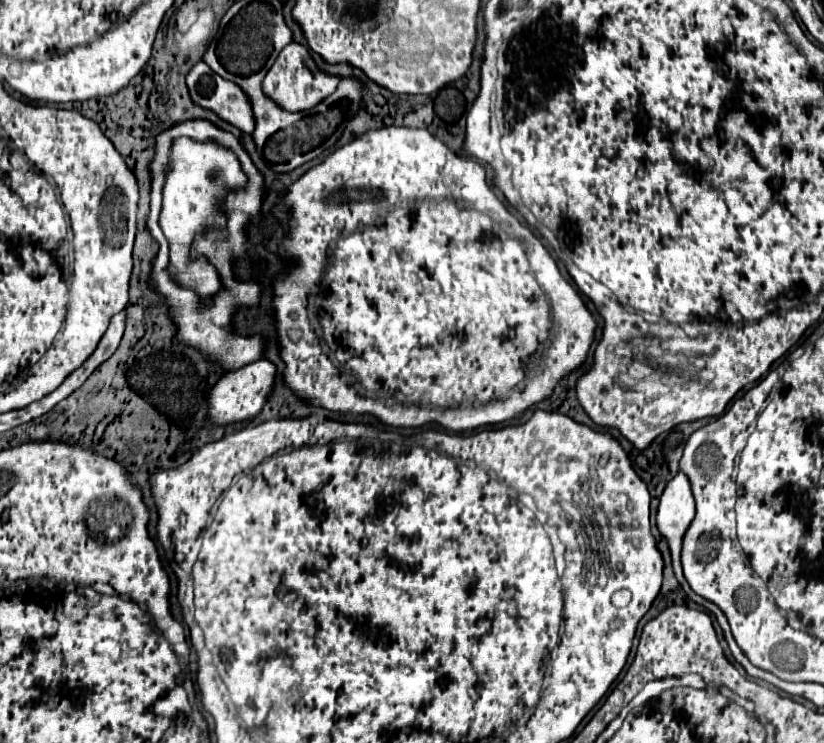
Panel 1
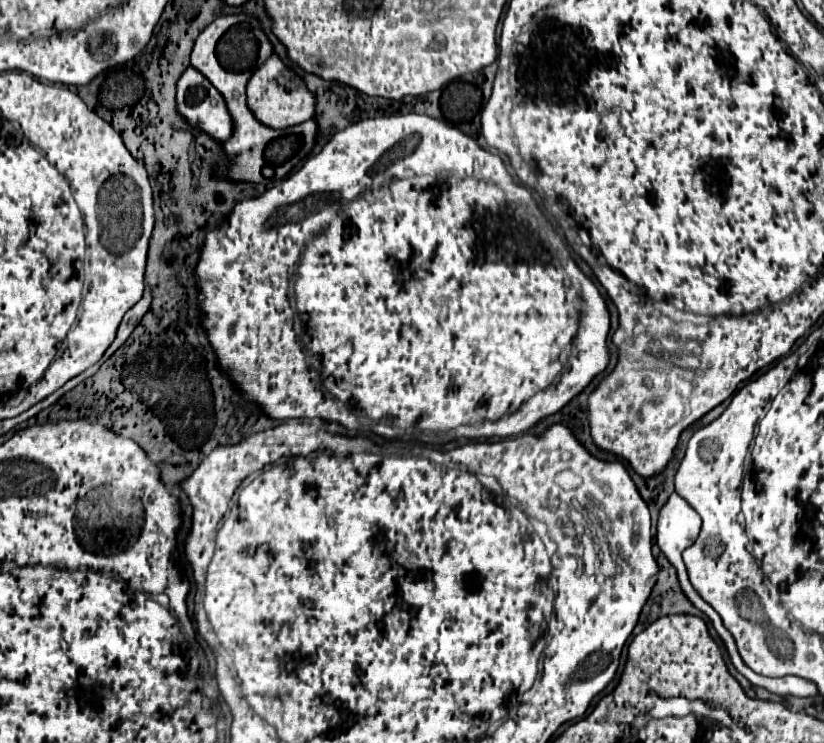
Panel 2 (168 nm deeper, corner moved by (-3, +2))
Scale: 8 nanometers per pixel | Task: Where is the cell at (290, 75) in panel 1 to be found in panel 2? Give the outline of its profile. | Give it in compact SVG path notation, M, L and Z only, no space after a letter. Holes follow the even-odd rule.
M272 55L266 59L266 63L262 63L250 77L248 85L246 85L246 105L252 111L252 115L266 127L274 127L274 129L290 129L294 125L300 125L304 121L308 121L314 113L314 95L310 95L310 91L306 91L306 87L302 85L296 91L286 91L284 87L280 87L276 83L276 75L282 73L284 63Z

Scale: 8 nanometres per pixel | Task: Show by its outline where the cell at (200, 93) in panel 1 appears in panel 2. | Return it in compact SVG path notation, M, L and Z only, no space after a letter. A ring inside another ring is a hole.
M188 67L178 79L176 111L186 119L186 123L190 123L192 129L212 137L214 141L226 141L232 131L230 113L226 111L226 103L222 103L222 95L218 95L218 91L214 91L210 81L204 75L200 75L200 71L194 71L194 67Z

